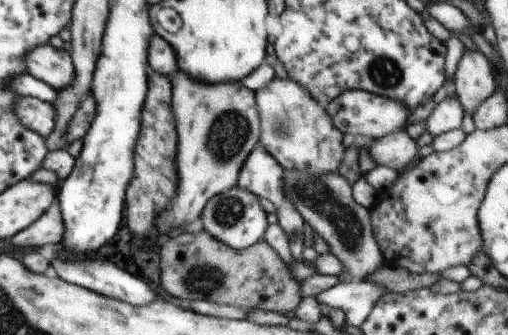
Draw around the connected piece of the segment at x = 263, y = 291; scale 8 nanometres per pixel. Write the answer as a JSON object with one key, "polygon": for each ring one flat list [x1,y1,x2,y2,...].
{"polygon":[[206,230,198,233,186,231,173,237,164,239,159,243,160,261,162,261,161,283,163,288,174,297,190,300,204,300,222,305,235,305,245,309,264,309,264,311,277,311,284,313,294,311,302,297,300,283,291,276,287,264,265,239,243,250,231,248,218,238,210,235]]}

